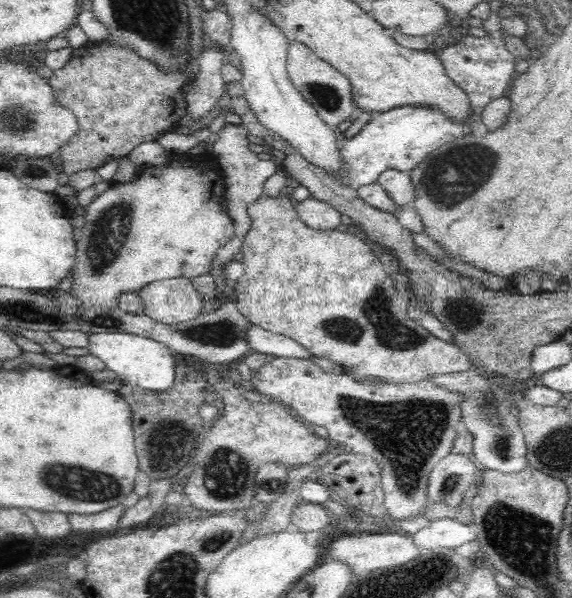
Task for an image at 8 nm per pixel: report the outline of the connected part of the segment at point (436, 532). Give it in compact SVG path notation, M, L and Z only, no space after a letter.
M451 518L432 520L427 526L413 535L413 541L430 550L430 548L456 548L472 540L472 528L464 526Z

